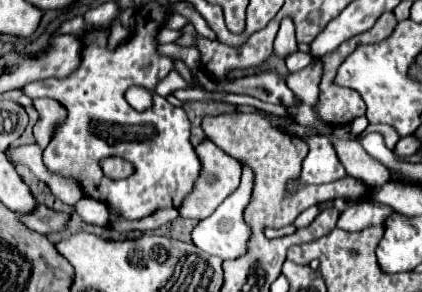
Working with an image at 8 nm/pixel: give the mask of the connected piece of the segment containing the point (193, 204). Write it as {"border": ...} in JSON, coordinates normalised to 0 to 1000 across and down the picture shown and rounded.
{"border":[[[500,479],[476,486],[467,507],[467,534],[476,541],[476,603],[467,616],[467,644],[457,658],[457,671],[448,671],[448,685],[438,685],[438,699],[429,699],[424,712],[424,740],[434,747],[457,747],[457,753],[481,753],[495,733],[509,726],[509,712],[557,651],[557,637],[566,637],[566,555],[557,541],[547,541],[538,521],[528,521],[524,507],[514,507]]]}

